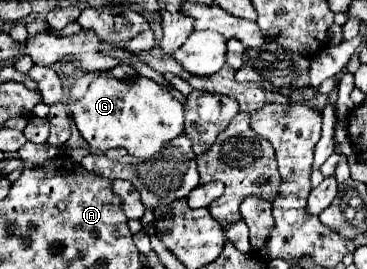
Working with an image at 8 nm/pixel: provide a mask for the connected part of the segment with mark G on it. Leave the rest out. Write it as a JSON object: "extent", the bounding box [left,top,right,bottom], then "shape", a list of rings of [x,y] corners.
{"extent":[65,76,185,156],"shape":[[[99,76],[89,84],[87,94],[79,102],[67,98],[65,104],[75,120],[77,130],[95,150],[121,146],[133,156],[151,156],[165,142],[173,140],[185,130],[183,104],[175,100],[161,84],[143,76],[127,80]]]}

